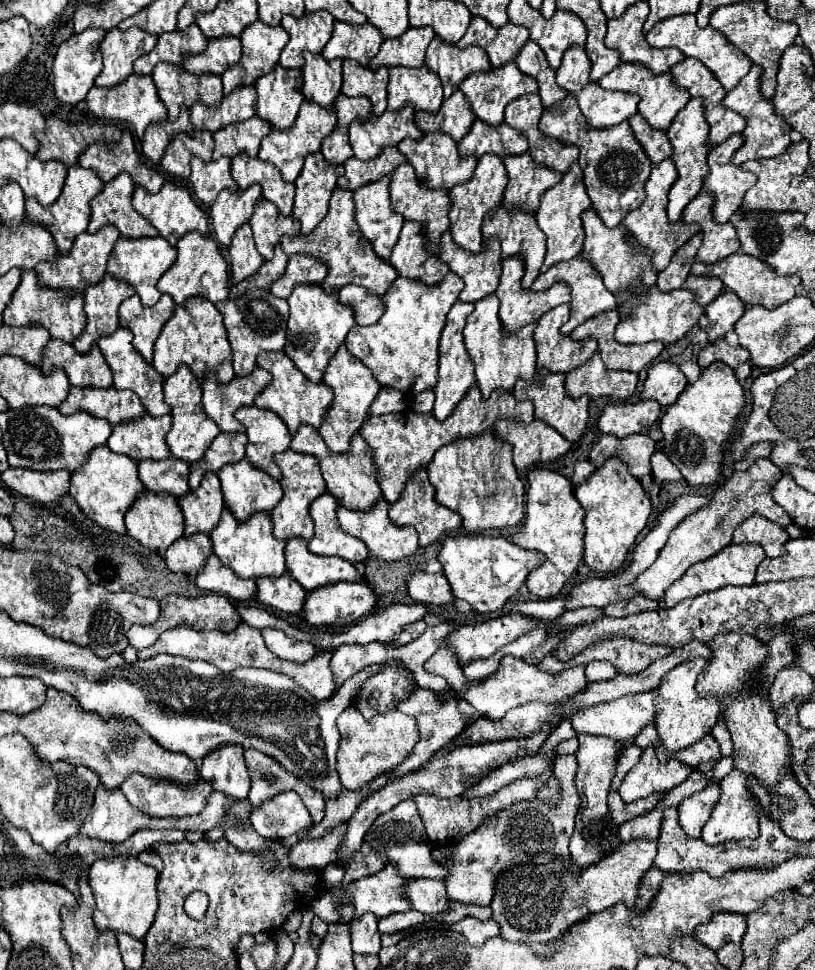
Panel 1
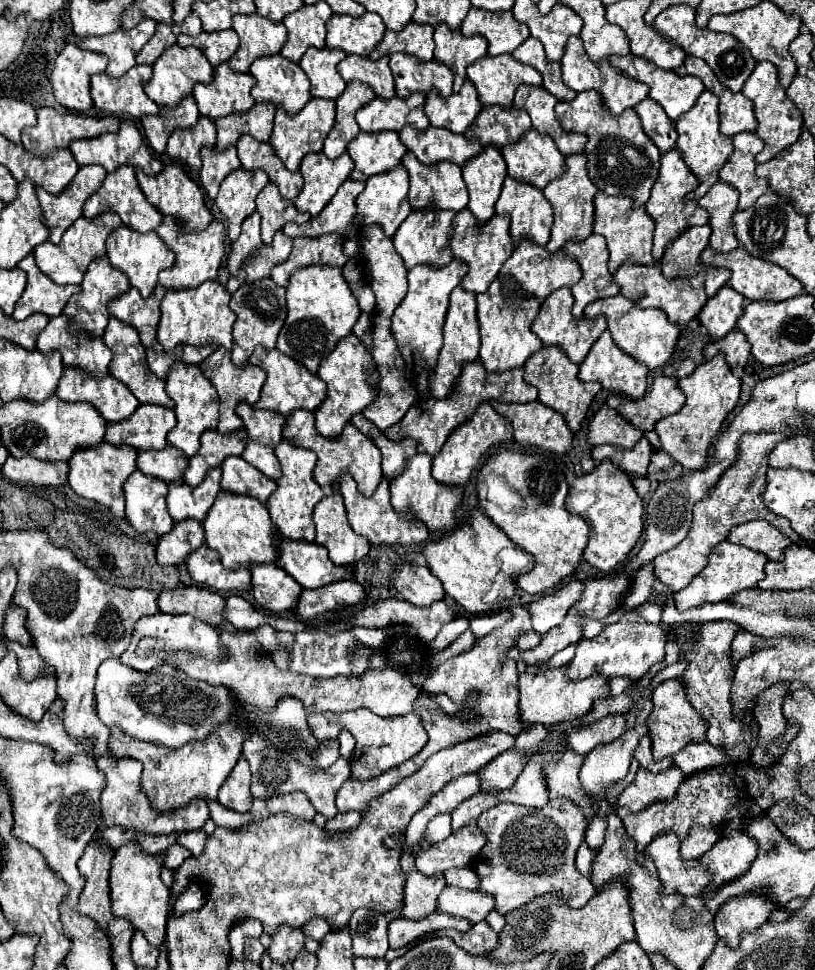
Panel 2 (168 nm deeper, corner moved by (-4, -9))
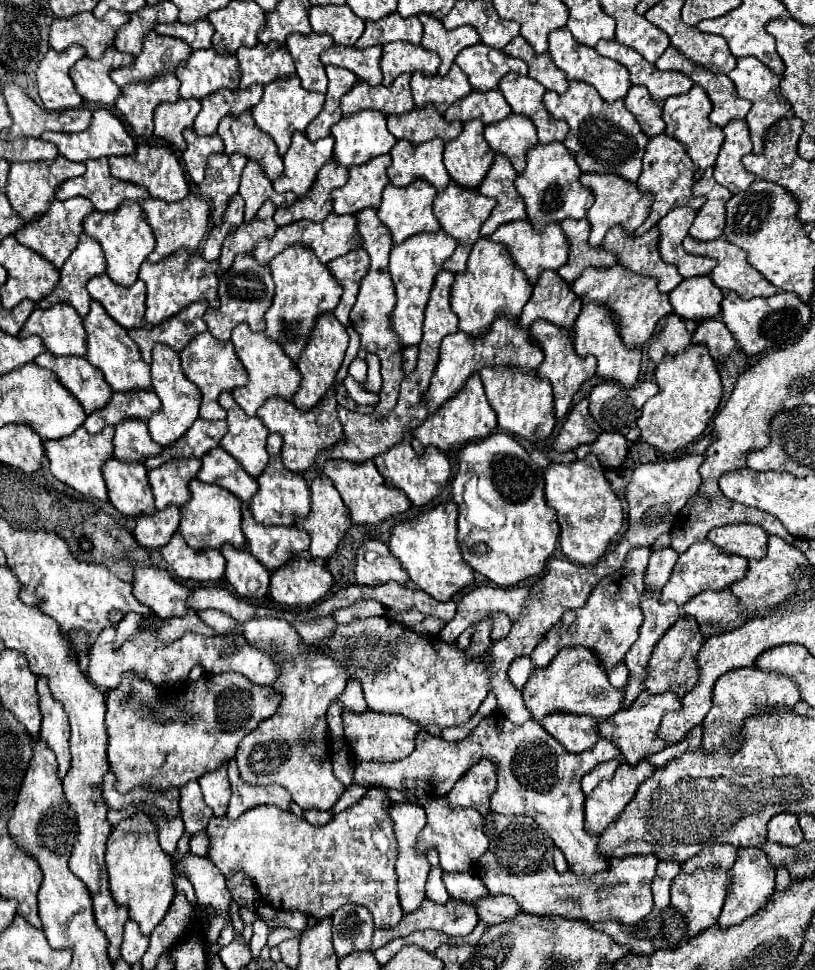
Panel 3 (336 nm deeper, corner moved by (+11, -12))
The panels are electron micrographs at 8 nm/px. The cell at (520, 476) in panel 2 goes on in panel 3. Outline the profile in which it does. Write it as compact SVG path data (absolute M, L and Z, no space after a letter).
M494 432L484 440L466 444L456 452L458 474L452 480L452 498L458 504L458 544L462 550L462 558L468 562L468 548L476 544L486 544L490 552L478 556L474 568L478 574L486 576L496 586L508 588L516 586L520 580L542 574L548 558L556 550L556 542L560 536L560 526L556 522L556 514L546 506L544 500L544 476L542 470L530 460L528 452L506 432Z

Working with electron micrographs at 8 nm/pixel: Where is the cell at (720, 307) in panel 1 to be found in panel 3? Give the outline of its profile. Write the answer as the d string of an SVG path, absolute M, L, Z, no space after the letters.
M692 276L682 280L670 294L674 312L684 320L706 320L720 314L722 290L712 284L710 276Z

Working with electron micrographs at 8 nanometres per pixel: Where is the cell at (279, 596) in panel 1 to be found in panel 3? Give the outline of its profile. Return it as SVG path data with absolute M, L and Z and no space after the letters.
M224 544L220 552L226 558L224 576L242 598L256 600L268 594L270 572L248 552L248 548L232 548L230 544Z

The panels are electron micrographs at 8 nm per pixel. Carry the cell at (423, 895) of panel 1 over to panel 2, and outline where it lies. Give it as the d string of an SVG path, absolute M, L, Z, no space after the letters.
M445 887L437 901L437 913L447 913L451 917L463 917L471 923L479 923L493 909L495 901L491 895L467 891L459 887Z

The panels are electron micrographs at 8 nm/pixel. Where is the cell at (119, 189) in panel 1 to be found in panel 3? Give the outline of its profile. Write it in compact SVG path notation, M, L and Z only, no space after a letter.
M100 158L92 162L88 160L86 172L82 176L66 180L64 184L60 184L60 188L56 188L58 200L68 200L74 196L88 198L100 212L112 212L126 198L140 200L148 198L150 194L146 192L146 188L140 188L140 184L128 184L114 178L108 170L108 160Z

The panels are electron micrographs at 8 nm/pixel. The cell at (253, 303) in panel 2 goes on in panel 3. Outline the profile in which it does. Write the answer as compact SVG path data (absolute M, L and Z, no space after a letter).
M254 254L238 256L234 260L232 268L220 278L218 296L220 296L220 308L208 308L204 312L204 320L208 324L208 330L214 332L216 338L230 340L230 332L240 322L248 322L250 330L254 330L254 332L264 330L264 314L270 308L272 296L274 296L274 282L272 282L270 266L260 264L254 258Z

